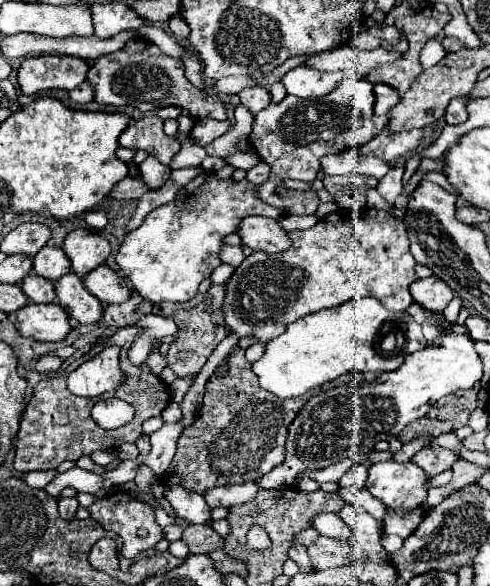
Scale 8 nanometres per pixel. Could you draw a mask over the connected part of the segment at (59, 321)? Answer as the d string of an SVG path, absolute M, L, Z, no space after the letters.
M28 304L16 312L16 328L32 340L60 342L72 330L70 318L60 304Z

